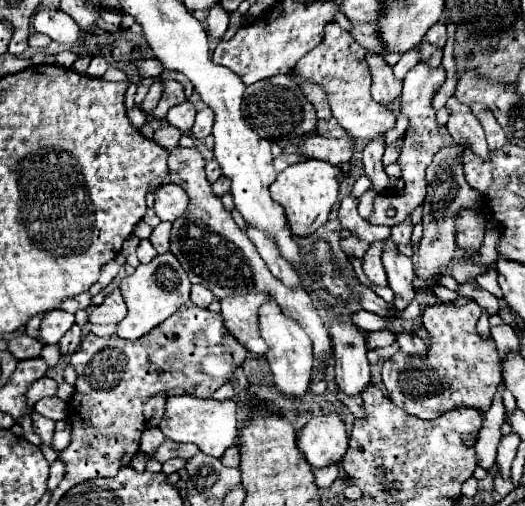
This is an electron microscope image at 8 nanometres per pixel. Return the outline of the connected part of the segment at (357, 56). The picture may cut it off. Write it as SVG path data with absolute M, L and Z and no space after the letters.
M328 23L326 35L318 47L314 47L308 55L304 55L296 67L294 73L302 79L312 79L318 85L322 85L328 93L332 115L338 119L338 123L344 127L344 131L356 139L368 139L372 141L376 135L384 135L386 131L394 129L396 115L386 105L380 105L370 95L370 71L366 63L366 49L360 47L354 49L352 35L342 29L338 23Z

